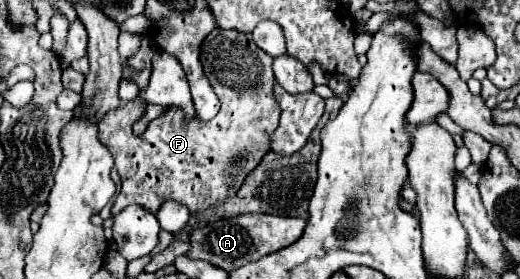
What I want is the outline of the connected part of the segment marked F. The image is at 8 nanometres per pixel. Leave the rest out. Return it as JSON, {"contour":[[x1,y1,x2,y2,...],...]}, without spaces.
{"contour":[[215,28,201,44,201,64,205,68,205,76,209,78,221,102,219,114,211,118,209,122,203,122,199,118,187,120,181,108,169,106,159,118,149,122,147,130,141,136,135,136,133,122,137,122,146,110,144,106,146,104,141,99,123,104,117,112,109,112,99,122,99,140,111,152,115,160,115,168,121,176,121,192,112,206,112,216,117,215,131,204,138,204,156,214,161,204,167,200,175,200,187,206,191,214,205,212,209,206,217,206,233,198,237,190,241,188,241,184,245,182,247,174,253,172,261,164,263,156,271,152,271,136,279,124,279,106,273,96,275,76,271,68,271,56,265,54,253,42,249,32]]}

